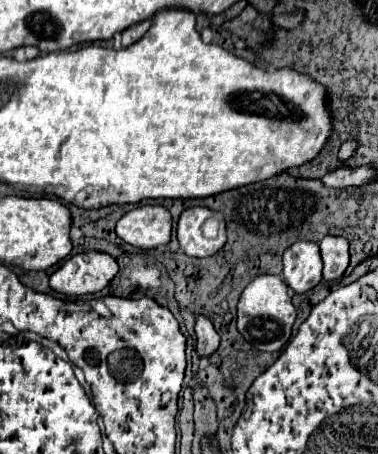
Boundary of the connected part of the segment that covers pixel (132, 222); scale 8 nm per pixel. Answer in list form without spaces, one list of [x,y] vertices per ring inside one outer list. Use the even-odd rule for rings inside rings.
[[[140,205],[116,223],[116,235],[140,249],[152,249],[170,241],[172,221],[162,205]]]

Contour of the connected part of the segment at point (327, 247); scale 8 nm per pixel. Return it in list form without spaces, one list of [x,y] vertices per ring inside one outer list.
[[[324,237],[320,241],[320,253],[324,261],[324,279],[332,281],[342,277],[348,267],[348,241],[344,237]]]

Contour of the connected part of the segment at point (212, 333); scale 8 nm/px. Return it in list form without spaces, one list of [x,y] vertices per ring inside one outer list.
[[[198,313],[196,315],[196,325],[194,325],[194,331],[196,331],[196,349],[198,349],[198,355],[212,355],[216,349],[218,349],[218,343],[220,343],[220,335],[218,331],[214,329],[212,321]]]

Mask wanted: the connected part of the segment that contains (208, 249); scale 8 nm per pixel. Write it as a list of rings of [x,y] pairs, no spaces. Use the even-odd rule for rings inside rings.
[[[190,207],[182,211],[178,221],[178,243],[182,251],[190,257],[210,257],[220,251],[226,243],[226,229],[221,220],[221,213],[208,207]]]

